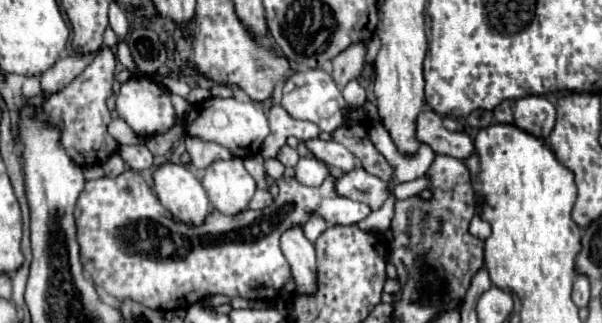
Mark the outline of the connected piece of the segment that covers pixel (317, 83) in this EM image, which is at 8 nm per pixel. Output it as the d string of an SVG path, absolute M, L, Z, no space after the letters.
M308 69L308 71L296 71L288 77L284 83L284 93L282 93L282 107L294 117L294 119L304 119L316 123L322 131L336 131L344 121L346 121L346 111L348 105L342 97L340 87L334 83L332 75L326 73L324 69Z

